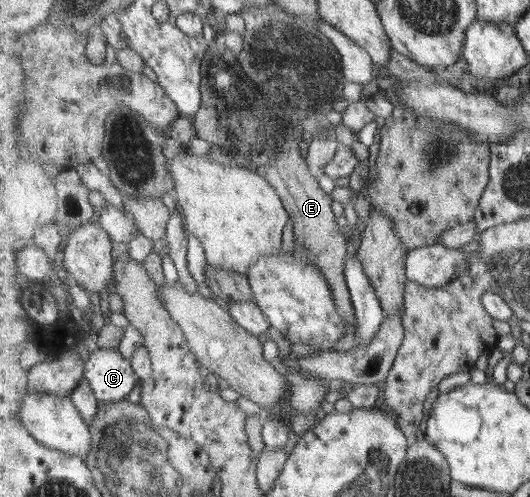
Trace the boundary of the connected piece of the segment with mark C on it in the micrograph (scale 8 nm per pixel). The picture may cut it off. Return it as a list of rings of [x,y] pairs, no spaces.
[[[118,348],[96,349],[85,364],[85,378],[98,401],[116,402],[130,397],[141,378],[131,360]]]

